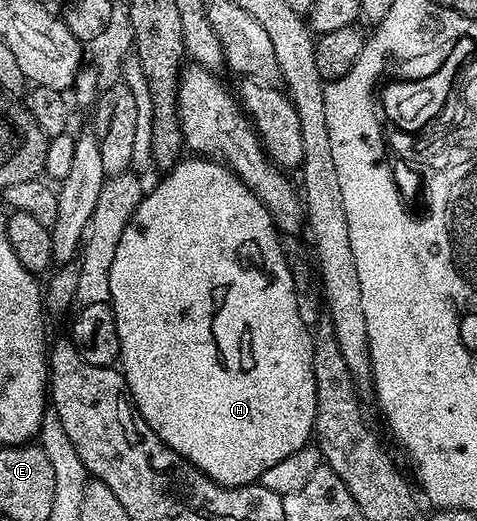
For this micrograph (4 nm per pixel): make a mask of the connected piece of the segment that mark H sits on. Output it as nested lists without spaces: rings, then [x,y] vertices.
[[[190,155],[185,159],[179,160],[173,169],[165,174],[166,177],[154,190],[147,192],[140,204],[136,207],[134,214],[128,219],[128,227],[124,227],[124,235],[120,235],[120,243],[116,246],[116,255],[112,258],[112,271],[108,275],[108,287],[110,288],[109,307],[116,315],[116,335],[120,335],[120,372],[126,379],[126,386],[130,388],[130,396],[134,398],[134,405],[140,411],[140,415],[156,431],[156,435],[172,451],[176,451],[185,461],[192,462],[198,470],[206,477],[210,477],[217,485],[233,487],[236,485],[249,485],[257,482],[272,463],[280,463],[280,459],[288,459],[290,453],[295,453],[301,449],[307,448],[314,432],[314,420],[318,410],[318,392],[316,391],[316,379],[314,378],[314,339],[311,330],[306,329],[306,321],[302,318],[302,313],[298,310],[298,293],[299,290],[293,283],[293,277],[290,274],[290,268],[283,253],[284,245],[280,240],[280,234],[270,218],[269,211],[256,199],[252,190],[241,181],[229,167],[222,164],[217,159],[203,159],[198,155]]]

